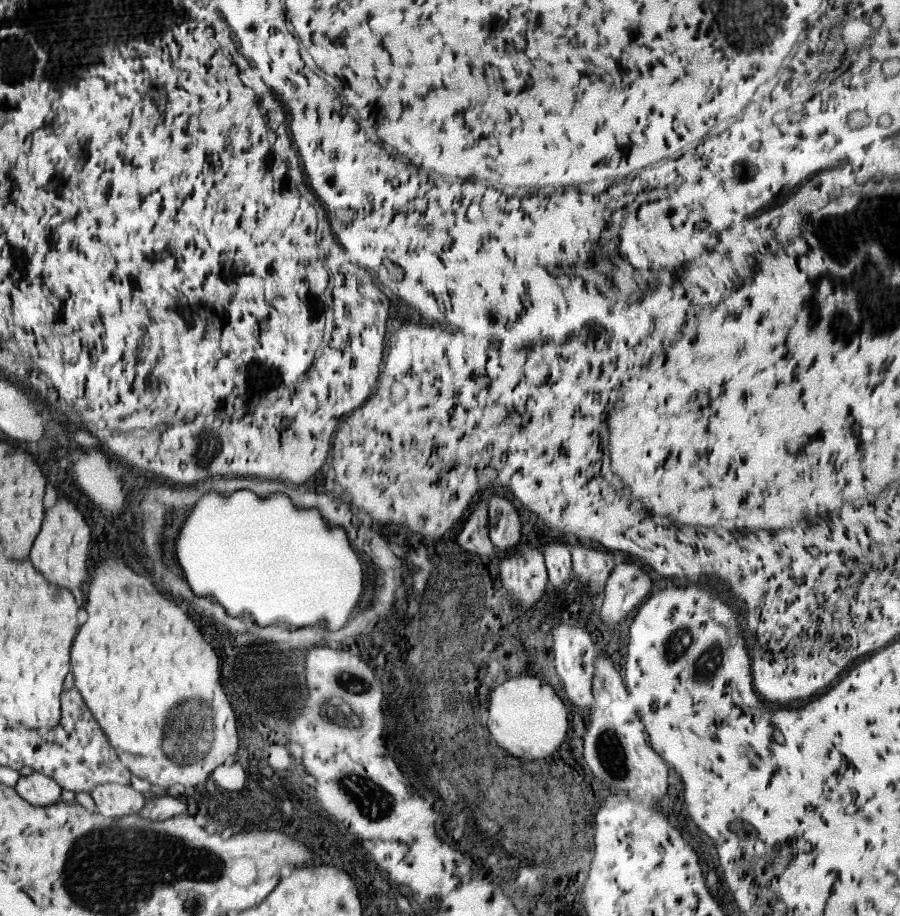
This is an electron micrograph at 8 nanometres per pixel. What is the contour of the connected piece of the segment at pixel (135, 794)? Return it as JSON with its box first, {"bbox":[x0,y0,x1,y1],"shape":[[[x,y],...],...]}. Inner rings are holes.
{"bbox":[92,783,144,820],"shape":[[[104,783],[92,789],[96,810],[114,820],[138,814],[144,808],[144,793],[131,785]]]}

